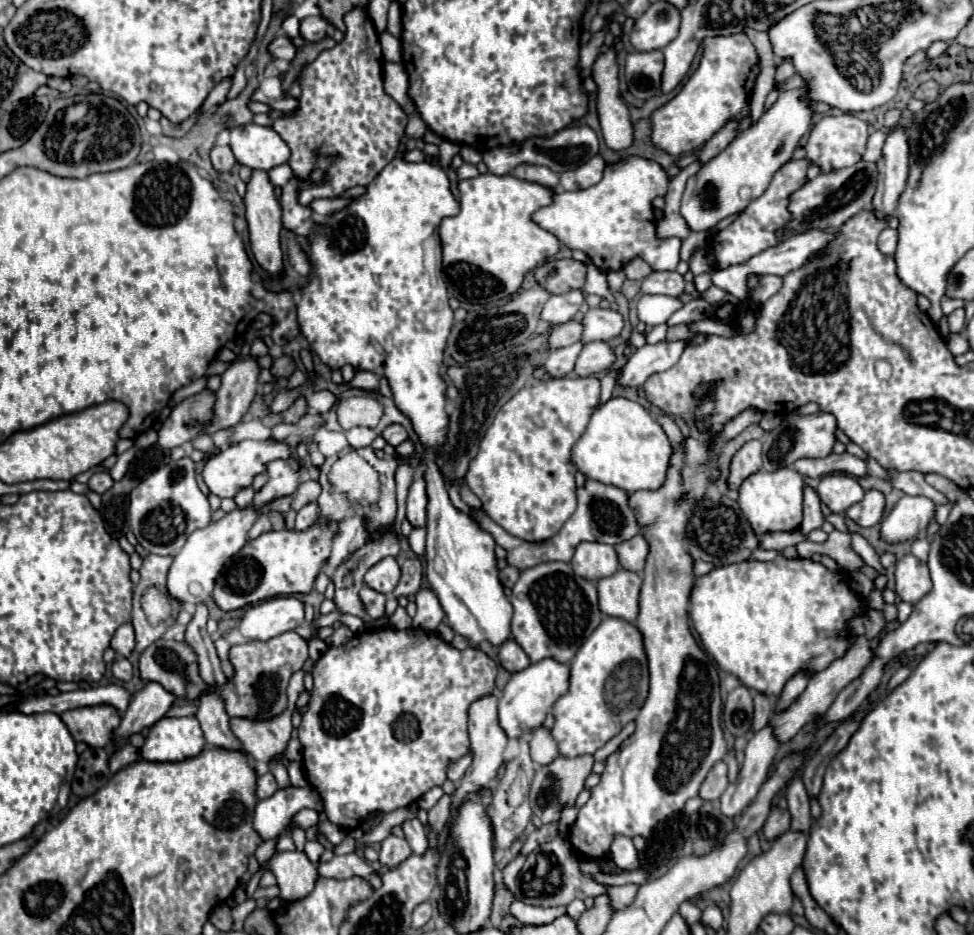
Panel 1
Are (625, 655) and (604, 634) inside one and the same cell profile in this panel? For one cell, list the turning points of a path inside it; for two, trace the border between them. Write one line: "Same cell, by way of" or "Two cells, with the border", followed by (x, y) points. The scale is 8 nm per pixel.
Same cell, by way of (620, 655)

